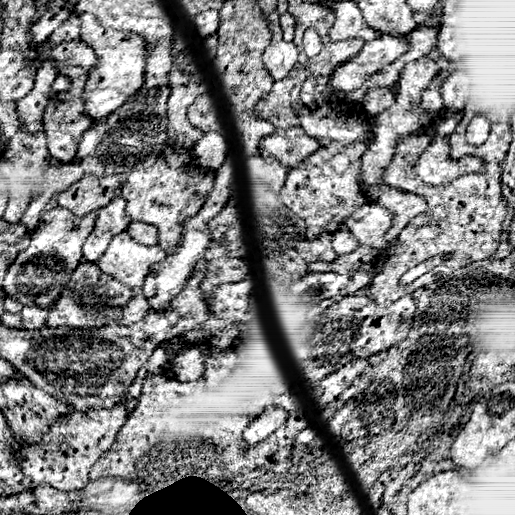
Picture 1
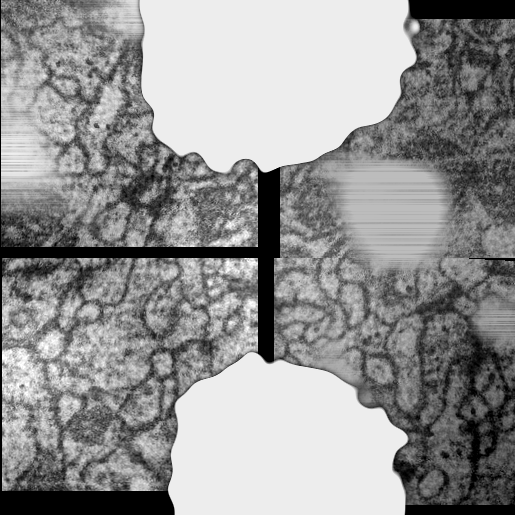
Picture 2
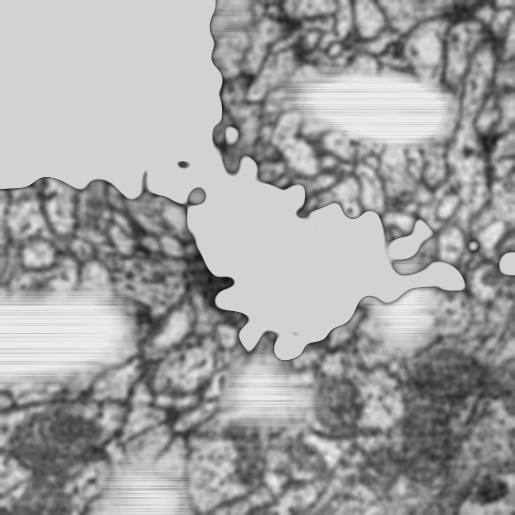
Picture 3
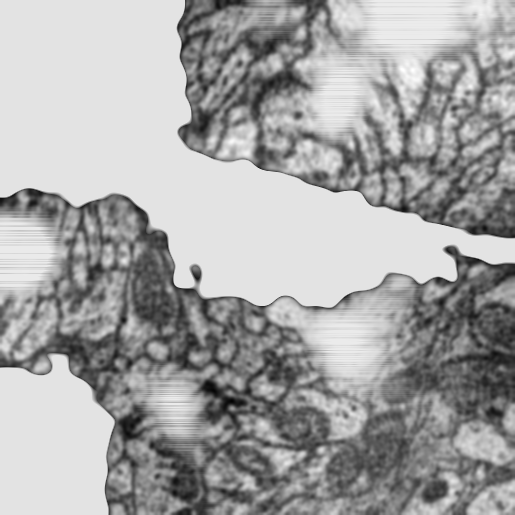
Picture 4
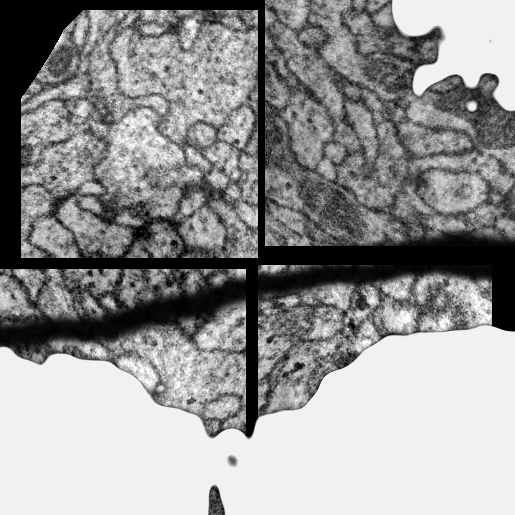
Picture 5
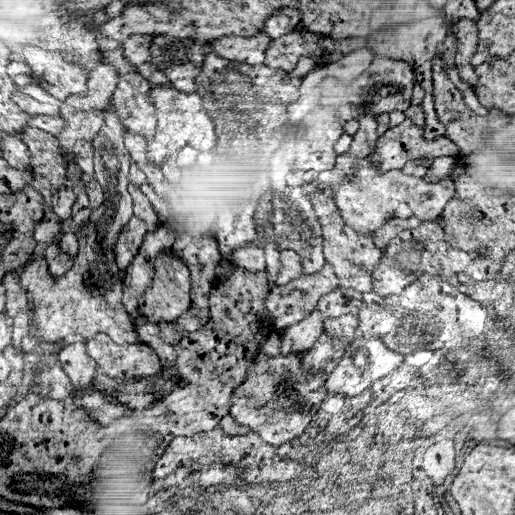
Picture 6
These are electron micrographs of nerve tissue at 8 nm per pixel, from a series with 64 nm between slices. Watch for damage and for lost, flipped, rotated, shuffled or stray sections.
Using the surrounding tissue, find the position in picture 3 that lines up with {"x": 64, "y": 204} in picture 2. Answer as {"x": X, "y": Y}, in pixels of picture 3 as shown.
{"x": 98, "y": 428}

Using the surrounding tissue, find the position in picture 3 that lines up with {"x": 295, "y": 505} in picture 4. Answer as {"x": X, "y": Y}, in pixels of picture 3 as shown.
{"x": 336, "y": 499}

